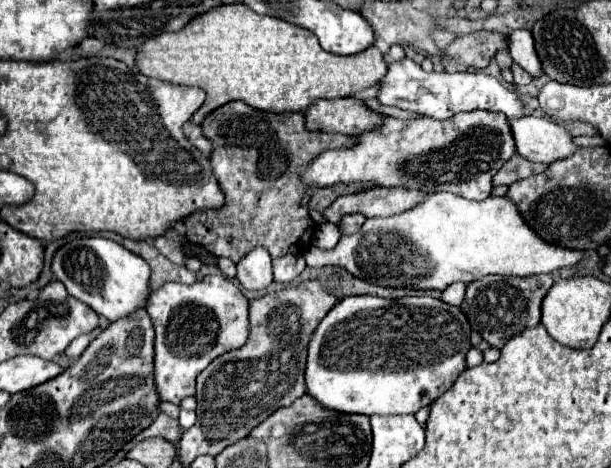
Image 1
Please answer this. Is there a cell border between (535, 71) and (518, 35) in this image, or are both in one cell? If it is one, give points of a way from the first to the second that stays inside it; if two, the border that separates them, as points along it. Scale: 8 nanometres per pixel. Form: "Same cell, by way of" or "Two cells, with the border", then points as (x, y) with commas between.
Same cell, by way of (527, 49)

